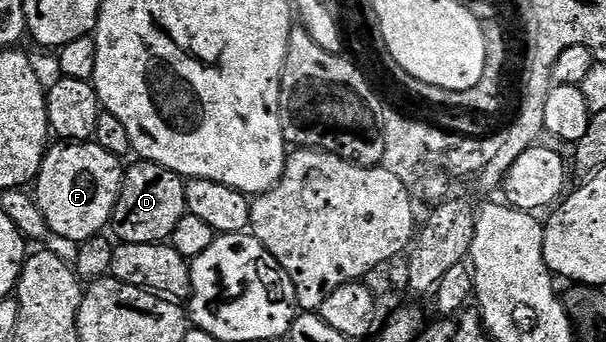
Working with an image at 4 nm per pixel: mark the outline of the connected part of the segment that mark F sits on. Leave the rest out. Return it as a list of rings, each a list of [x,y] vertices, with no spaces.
[[[57,142],[45,153],[45,161],[35,181],[35,201],[48,231],[54,236],[62,236],[76,242],[92,236],[100,236],[110,227],[115,202],[121,193],[121,184],[125,180],[125,168],[122,157],[103,150],[96,142]]]

